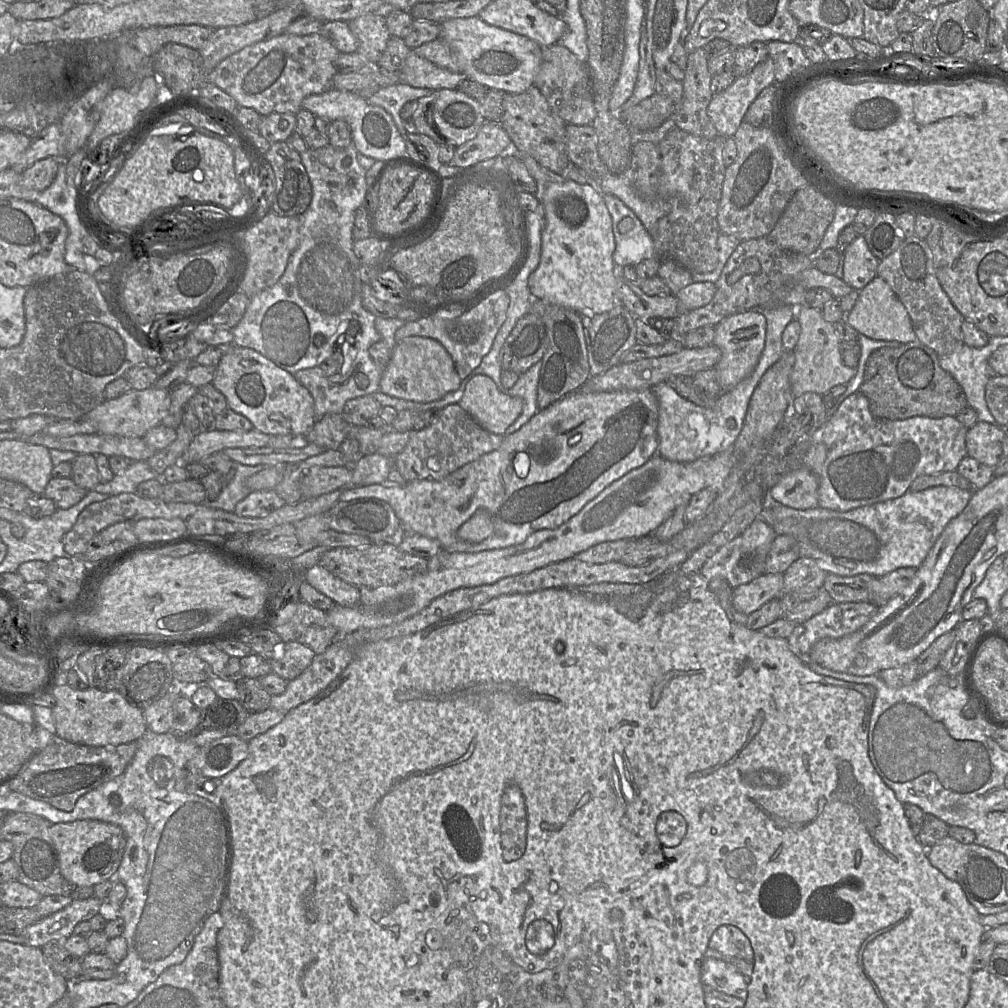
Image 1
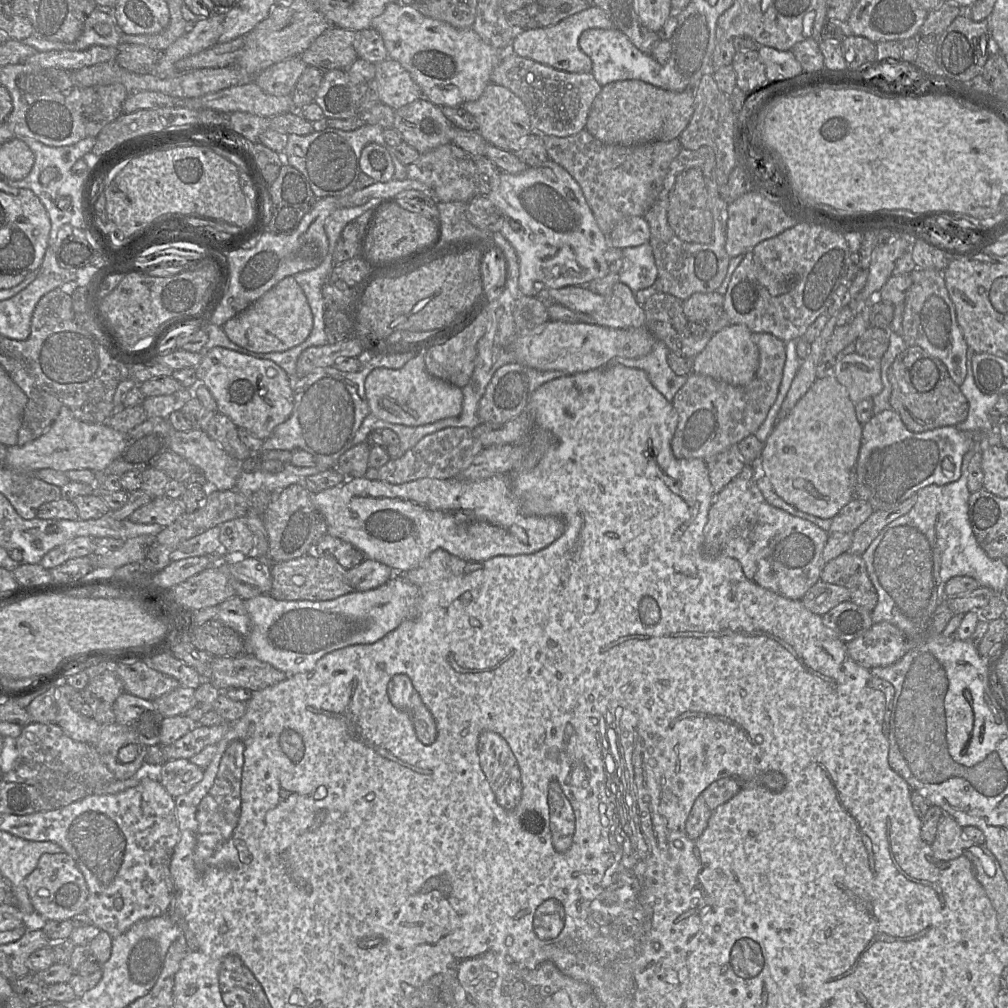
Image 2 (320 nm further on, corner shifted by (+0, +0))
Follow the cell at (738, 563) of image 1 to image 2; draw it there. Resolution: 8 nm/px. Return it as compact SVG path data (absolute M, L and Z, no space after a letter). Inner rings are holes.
M735 478L715 494L704 527L702 552L708 558L735 559L750 581L788 599L801 600L806 592L820 580L820 574L825 565L822 560L822 551L828 538L828 532L815 524L768 504L756 486L755 479Z

